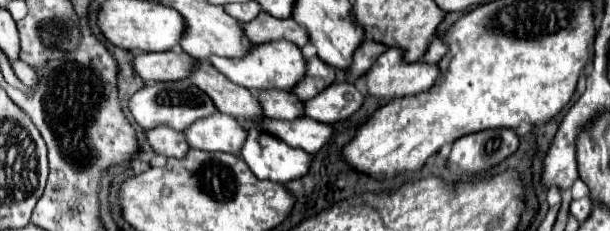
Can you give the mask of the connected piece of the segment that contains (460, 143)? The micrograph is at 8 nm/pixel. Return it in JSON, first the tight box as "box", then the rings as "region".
{"box":[449,129,519,173],"region":[[[485,129],[469,133],[453,143],[449,165],[459,165],[461,173],[485,171],[501,163],[507,155],[517,151],[519,139],[513,129]]]}

